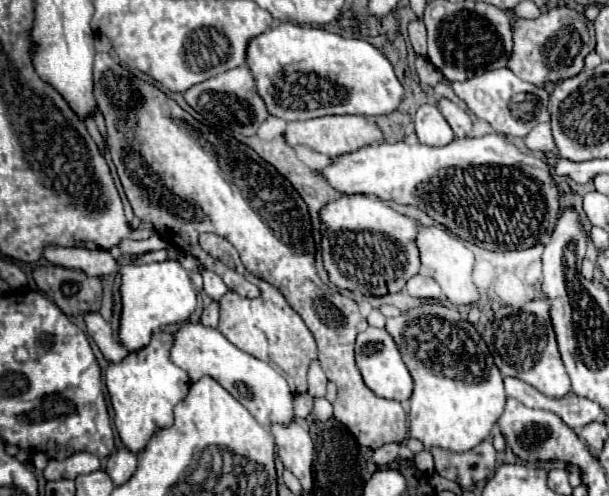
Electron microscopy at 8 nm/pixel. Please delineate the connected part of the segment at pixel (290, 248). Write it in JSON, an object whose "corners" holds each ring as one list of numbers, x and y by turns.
{"corners":[[109,53,95,55,95,99,99,111,107,123,107,145,117,167,119,179,123,183,125,195,135,211,135,215,143,223,153,223,153,227,165,235,163,239,171,245,177,245,183,253,195,255,205,269,217,269,219,261,213,261,203,253,197,239,201,233,215,233,225,237,241,255,245,269,253,269,253,275,275,285,289,305,301,315,309,331,313,333,319,349,319,361,325,369,329,381,337,385,337,401,333,403,335,419,343,423,363,447,377,449,385,443,403,443,407,439,407,415,401,403,387,401,369,391,363,383,361,373,353,359,353,345,359,331,367,327,367,321,359,313,359,307,353,299,347,299,339,293,329,291,329,287,319,279,313,259,315,259,315,241,311,233,311,221,307,213,305,201,301,201,299,193,293,185,281,177,275,167,265,163,251,147,239,143,237,139,221,133,221,137,213,135,211,129,197,119,193,119,187,111,183,111,173,99,169,99,155,85,137,79,129,71,125,71]]}

